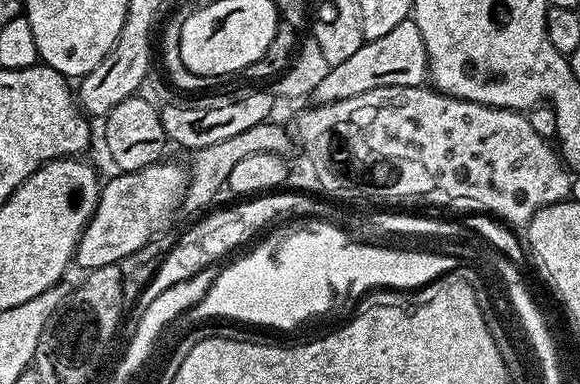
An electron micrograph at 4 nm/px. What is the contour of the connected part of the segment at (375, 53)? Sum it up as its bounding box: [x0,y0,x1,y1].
[313,19,428,104]

